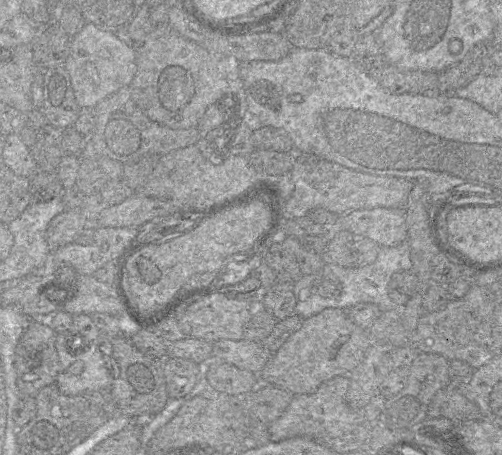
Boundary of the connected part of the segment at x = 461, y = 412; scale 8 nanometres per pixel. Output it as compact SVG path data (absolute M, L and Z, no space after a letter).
M452 383L435 394L428 406L427 418L446 418L456 423L485 419L480 409Z

